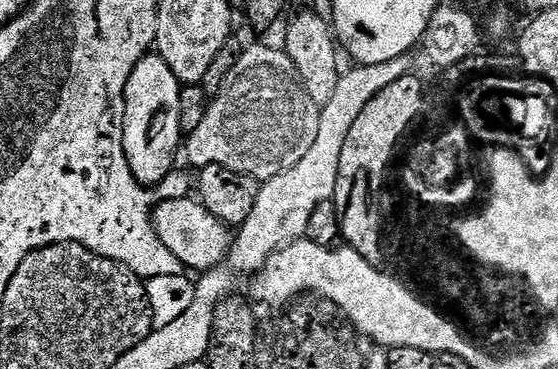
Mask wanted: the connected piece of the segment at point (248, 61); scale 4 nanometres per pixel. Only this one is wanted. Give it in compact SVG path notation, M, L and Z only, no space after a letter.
M273 46L242 49L237 55L235 68L227 72L221 86L212 95L207 116L203 116L199 128L187 136L183 154L189 157L194 168L222 166L231 168L231 172L243 172L258 180L274 178L279 176L279 172L287 172L287 168L295 168L295 164L307 156L319 133L320 115L321 107L315 104L315 100L311 100L311 96L307 96L307 88L303 88L303 80L299 72L295 72L295 64L291 64L284 49L277 47L276 50Z

